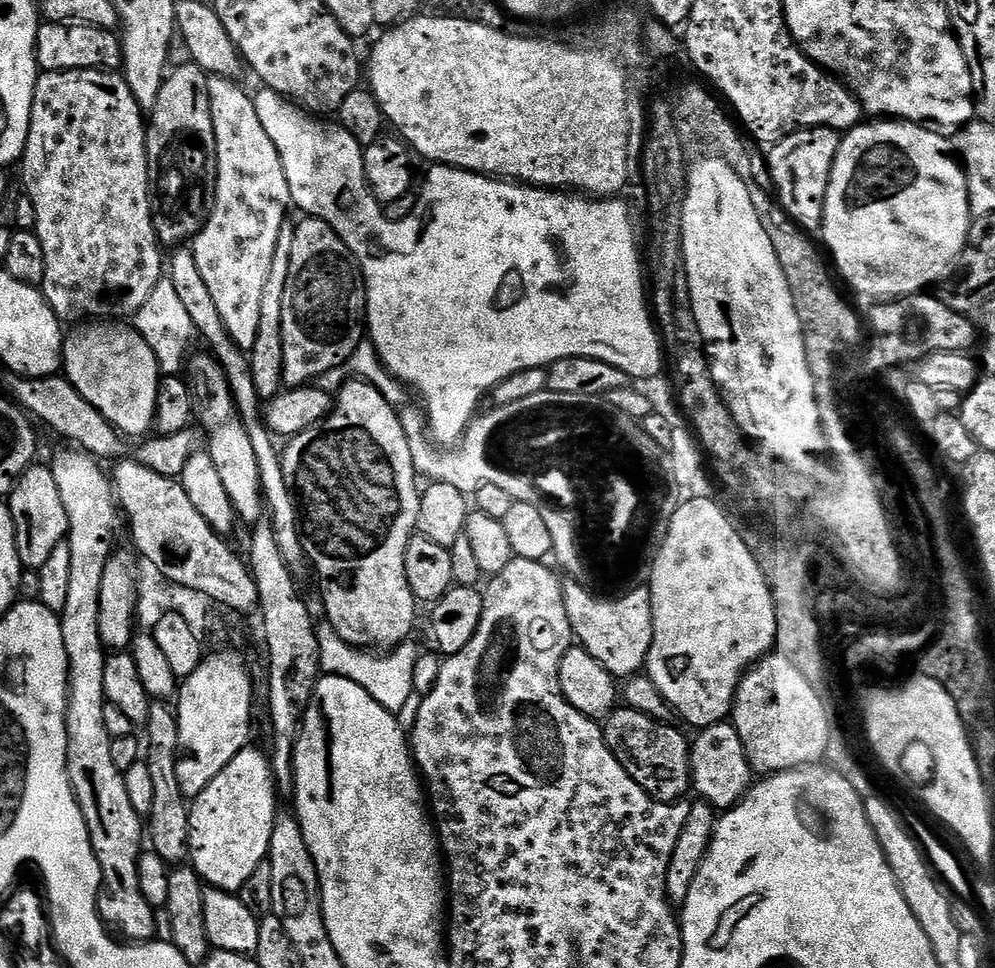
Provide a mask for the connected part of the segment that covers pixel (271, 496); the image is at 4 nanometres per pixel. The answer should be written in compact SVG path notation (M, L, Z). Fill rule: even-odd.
M176 246L171 249L172 257L169 255L166 260L166 278L174 282L174 290L178 299L186 306L190 314L190 322L194 322L196 335L202 341L209 344L211 355L219 362L221 370L226 374L228 385L232 391L232 400L236 404L236 411L240 421L249 435L253 444L254 454L257 455L260 485L263 497L265 498L268 510L270 508L270 519L272 529L278 541L278 548L282 558L286 560L290 568L296 568L301 561L305 561L305 554L299 534L299 515L295 497L287 488L283 478L283 468L279 449L274 448L275 439L262 419L262 397L258 390L254 390L254 378L250 374L248 357L242 349L237 346L226 334L226 326L222 326L222 318L218 315L218 309L214 307L214 298L206 286L202 274L198 274L198 262L194 262L194 254L191 247Z

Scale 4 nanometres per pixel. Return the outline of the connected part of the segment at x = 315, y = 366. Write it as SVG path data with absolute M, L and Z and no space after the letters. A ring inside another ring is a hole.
M308 216L304 221L296 224L294 234L294 250L290 250L290 275L286 277L286 294L282 294L282 366L284 367L284 382L288 386L308 386L315 381L317 376L326 374L330 370L347 365L348 360L354 354L354 350L360 345L361 340L366 336L366 286L364 276L360 273L360 268L356 265L356 259L352 252L334 234L334 230L326 222L322 222L316 216Z

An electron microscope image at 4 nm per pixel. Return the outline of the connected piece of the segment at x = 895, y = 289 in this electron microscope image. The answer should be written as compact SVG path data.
M872 122L861 123L841 139L840 149L834 158L834 166L830 174L830 186L824 203L824 226L822 237L828 243L832 256L836 259L835 271L844 275L844 280L856 292L864 296L873 296L876 302L891 302L905 296L915 296L923 293L935 280L943 281L953 271L960 255L968 246L968 233L972 230L972 207L968 201L968 179L963 167L955 155L950 151L950 144L943 140L939 131L928 126L921 126L911 122Z

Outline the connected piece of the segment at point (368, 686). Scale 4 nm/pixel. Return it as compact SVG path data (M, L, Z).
M329 624L319 625L317 632L319 634L319 662L323 673L350 678L356 685L362 686L379 705L393 714L400 713L399 711L405 708L410 698L413 699L414 662L417 661L420 653L419 647L416 648L412 644L413 641L404 641L404 643L397 645L396 648L391 649L388 653L379 654L367 649L356 648L346 643Z

